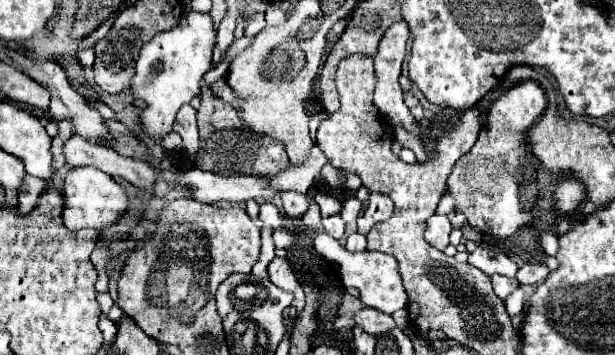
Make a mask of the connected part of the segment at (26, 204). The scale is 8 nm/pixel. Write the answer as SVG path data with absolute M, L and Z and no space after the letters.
M25 176L23 186L19 190L17 209L21 215L26 215L35 207L40 193L49 186L47 180Z

